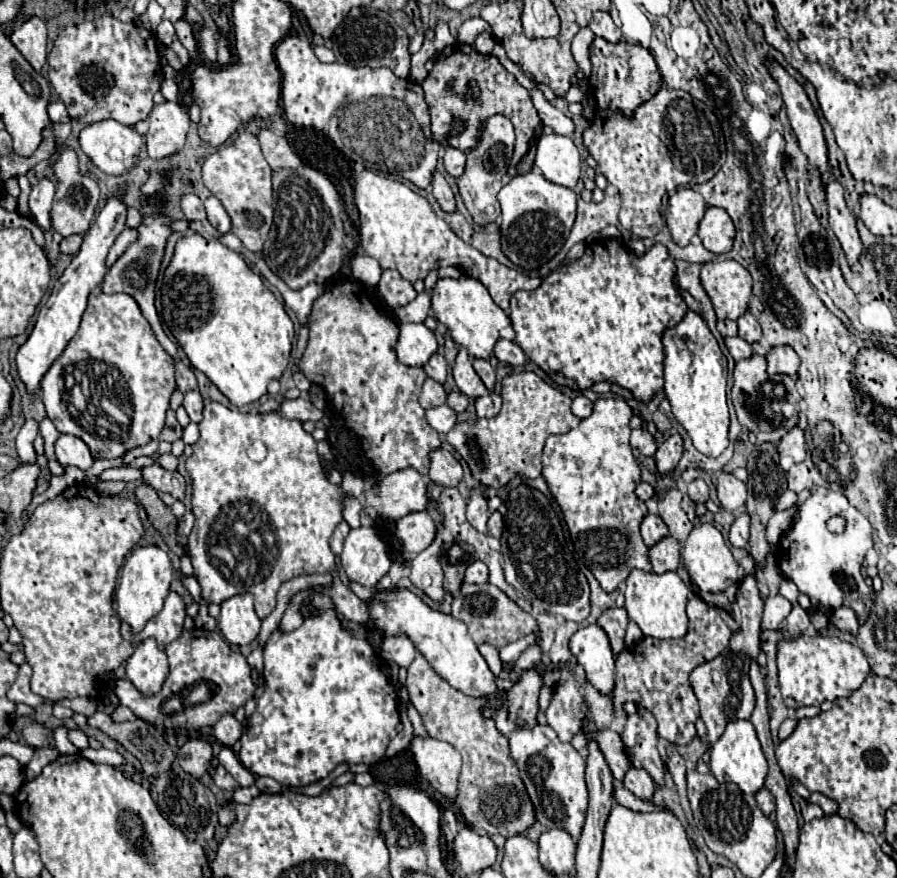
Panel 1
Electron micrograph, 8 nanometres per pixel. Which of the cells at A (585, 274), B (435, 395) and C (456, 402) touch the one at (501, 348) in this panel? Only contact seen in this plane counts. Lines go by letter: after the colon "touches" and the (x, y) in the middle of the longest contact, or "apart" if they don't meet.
A: touches (521, 349)
B: apart
C: apart

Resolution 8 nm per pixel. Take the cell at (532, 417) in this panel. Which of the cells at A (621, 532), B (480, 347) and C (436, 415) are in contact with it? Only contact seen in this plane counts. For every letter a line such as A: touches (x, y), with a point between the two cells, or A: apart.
A: touches (548, 437)
B: apart
C: touches (450, 430)

